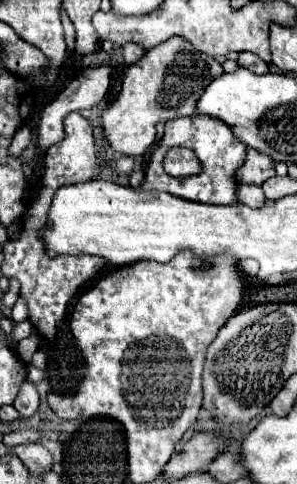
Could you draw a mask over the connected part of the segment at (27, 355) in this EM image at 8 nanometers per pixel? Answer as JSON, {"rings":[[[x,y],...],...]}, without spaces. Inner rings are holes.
{"rings":[[[33,331],[31,337],[27,337],[27,339],[23,339],[23,341],[17,343],[17,353],[19,353],[19,357],[21,357],[25,363],[29,363],[29,361],[31,361],[31,355],[39,349],[39,343],[41,343],[41,339],[39,339],[37,331]]]}

